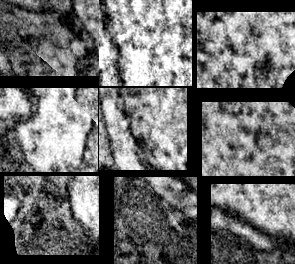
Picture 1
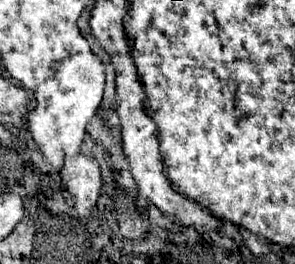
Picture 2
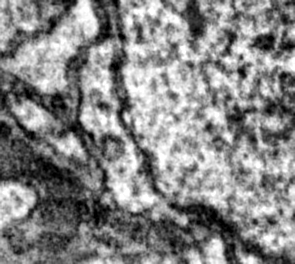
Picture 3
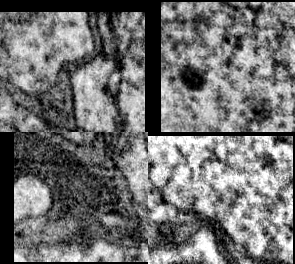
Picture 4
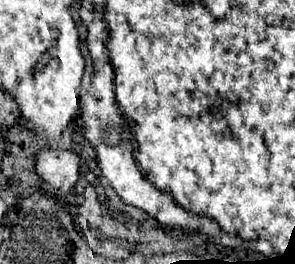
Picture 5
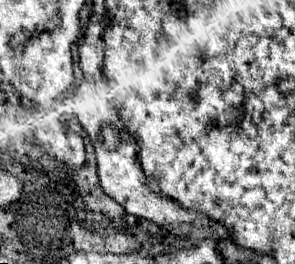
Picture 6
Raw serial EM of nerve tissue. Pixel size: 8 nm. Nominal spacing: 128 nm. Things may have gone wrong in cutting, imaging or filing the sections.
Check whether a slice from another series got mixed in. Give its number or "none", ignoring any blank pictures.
none

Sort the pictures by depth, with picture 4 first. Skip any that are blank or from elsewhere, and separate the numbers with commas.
4, 3, 6, 5, 2, 1

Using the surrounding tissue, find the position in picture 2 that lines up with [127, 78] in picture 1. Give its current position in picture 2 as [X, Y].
[149, 92]

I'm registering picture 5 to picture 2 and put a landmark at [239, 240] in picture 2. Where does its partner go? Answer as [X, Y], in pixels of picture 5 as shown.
[209, 233]

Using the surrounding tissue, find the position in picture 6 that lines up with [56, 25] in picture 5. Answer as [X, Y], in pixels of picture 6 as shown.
[52, 32]

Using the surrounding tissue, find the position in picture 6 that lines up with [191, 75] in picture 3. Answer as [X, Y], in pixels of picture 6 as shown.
[183, 65]

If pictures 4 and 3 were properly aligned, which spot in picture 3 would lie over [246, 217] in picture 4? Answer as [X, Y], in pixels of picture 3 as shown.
[249, 213]

